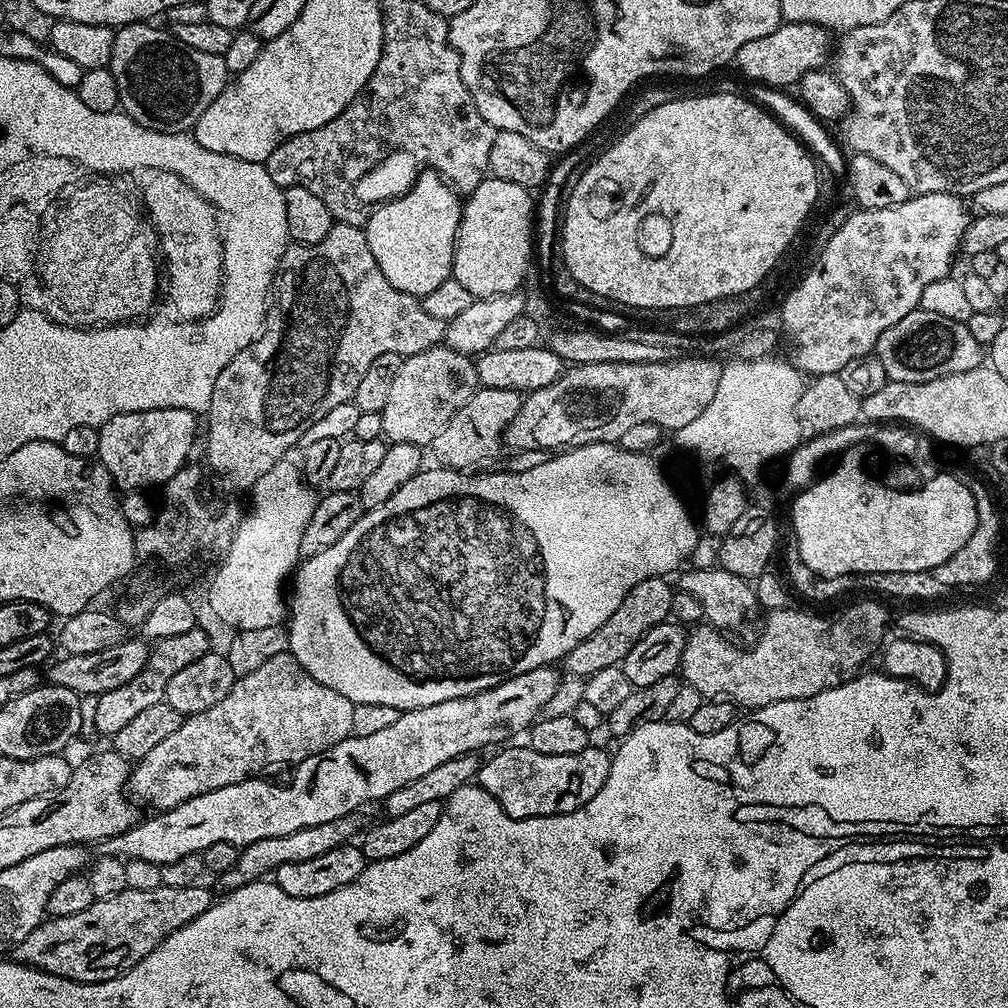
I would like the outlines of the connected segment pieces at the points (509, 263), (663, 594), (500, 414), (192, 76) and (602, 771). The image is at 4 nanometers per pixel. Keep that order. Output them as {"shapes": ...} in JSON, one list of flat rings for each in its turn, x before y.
{"shapes":[[[495,178,484,179,473,192,467,193,460,214,460,229,456,235,451,279,462,282,473,298,509,296,521,287,532,256,534,260,534,200,528,196,531,196,529,189]],[[662,576,646,578,638,582,638,586,631,588,626,598,622,598,622,606,618,606,618,610,614,610,614,614,610,614,610,618,606,618,606,622,602,622,602,626,594,630,594,634,578,642,574,650,564,655,563,671,572,678,587,678,598,674,598,670,615,668,623,662,626,654,634,646,634,642,638,642,638,638,645,636,656,624,663,624,669,619,674,588,671,583,668,585,668,582]],[[477,387,458,414,438,430,438,438,432,440,430,452,436,455,435,463,453,470,472,470,475,464,494,459,504,444,506,426,518,414,521,403,521,393,514,390]],[[137,22,115,29,116,37,110,67,114,74,114,82,118,82,120,108,125,116,150,130,191,133,198,118,206,114,206,106,210,106,210,102,214,102,214,98,218,98,218,94,222,94,222,90,228,85,230,73,226,70,224,57,194,50,183,44,167,27,155,28,154,25,152,22]],[[527,746,503,748,496,750,501,752,494,753,489,760,485,759,481,763,478,783,482,790,486,790,486,794,496,799,498,806,502,806,502,810,506,810,506,814,519,820,535,816,557,816,578,810,586,802,590,802,590,798,594,798,598,790,602,790,606,782,606,774,612,765,611,755,607,751,604,753,605,749,600,746,583,748,578,754,558,754,557,756,538,754,533,748]]]}

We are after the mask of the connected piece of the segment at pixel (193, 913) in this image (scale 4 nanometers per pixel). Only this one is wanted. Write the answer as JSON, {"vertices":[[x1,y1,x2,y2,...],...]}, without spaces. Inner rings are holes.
{"vertices":[[161,886,154,890,124,888,105,900,93,899,92,904,86,906,86,910,79,914,45,918,34,930,30,930,30,934,26,934,26,938,22,938,22,942,16,944,10,953,11,959,18,964,27,964,29,968,39,968,42,972,49,972,67,980,76,980,79,984,101,984,113,980,123,972,129,972,138,962,142,962,142,958,154,951,175,928,189,924,212,905,214,896,200,887]]}

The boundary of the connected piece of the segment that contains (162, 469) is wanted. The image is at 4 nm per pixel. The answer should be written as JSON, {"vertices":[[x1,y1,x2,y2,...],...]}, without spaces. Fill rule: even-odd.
{"vertices":[[155,408,145,412,123,412,100,425,98,431,98,450,96,456,99,463,112,476,112,482,120,490,152,490,152,487,168,483,178,470,185,467,188,455,192,452,192,443,196,440,197,413,185,408]]}

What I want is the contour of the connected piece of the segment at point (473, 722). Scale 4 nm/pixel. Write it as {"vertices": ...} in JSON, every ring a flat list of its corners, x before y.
{"vertices":[[545,666,542,668,535,668,534,670,530,670,529,672,523,672,522,674,518,674,517,676,512,676,510,679,508,679,506,682,502,682,498,686,494,686,490,690,486,690,485,692,479,692,478,694,474,694,473,696,463,696,462,698,454,698,453,700,447,700,446,702,438,702,434,706,426,706,425,708,409,708,407,710,401,711,400,717,398,718,398,722,392,723,390,727,386,730,381,730,379,732,376,732,375,734,370,734,366,738,358,738,357,736,351,735,348,737,347,740,343,740,342,742,338,742,333,748,328,748,325,750,325,752,320,753,319,756,311,756,310,758,306,758,303,762,300,764,295,765,291,769,292,772,292,781,289,782,289,784,271,784,270,781,264,780,268,778,249,778,246,780,243,780,242,782,238,782,237,784,231,784,230,786,222,786,218,790,210,790,206,794,198,794,194,798,190,798,186,802,182,802,181,804,178,805,177,808,169,808,167,810,160,810,155,813,156,816,153,818,153,820,148,820,145,822,138,822,137,824,134,825,133,828,130,830,126,830,121,834,121,836,112,836,110,839,103,841,102,848,107,855,110,856,119,856,123,858,124,860,145,860,146,862,154,862,155,864,162,865,162,864,169,864,170,862,178,862,178,858,182,858,186,854,194,854,195,852,203,854,204,851,206,850,206,846,210,846,214,842,230,842,231,844,235,844,237,846,243,846,245,844,253,844,254,842,258,842,262,838,278,838,282,834,294,834,294,830,302,830,303,828,309,828,310,826,322,826,322,822,334,822,334,818,342,818,343,816,350,816,353,815,357,810,356,808,360,808,363,806,363,804,368,804,371,802,371,800,376,800,376,802,383,802,384,799,386,799,387,796,390,794,394,794,394,790,398,790,402,786,406,786,406,782,414,782,414,778,422,778,422,774,430,774,430,770,434,770,434,766,442,766,442,762,446,762,450,758,454,758,455,756,466,756,472,753,475,753,477,751,476,747,484,748,487,746,487,744,496,744,499,745,501,742,499,740,504,740,507,738,508,735,511,734,511,732,520,732,523,733,525,729,529,727,541,715,541,712,543,711,543,707,550,700,551,695,554,694,554,690,558,688,560,685,562,676,559,671,556,673,557,669,552,666]]}

